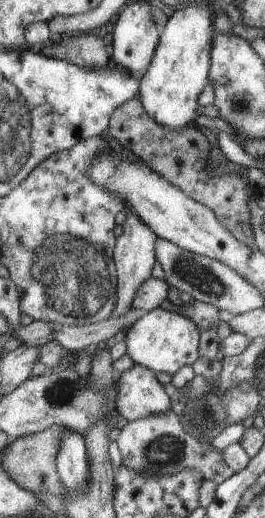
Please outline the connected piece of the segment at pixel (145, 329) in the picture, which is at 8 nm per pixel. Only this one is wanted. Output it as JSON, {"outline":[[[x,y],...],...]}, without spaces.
{"outline":[[[160,306],[135,321],[126,333],[127,353],[134,364],[155,372],[173,375],[184,365],[192,365],[200,357],[200,328],[188,317],[164,310]]]}

